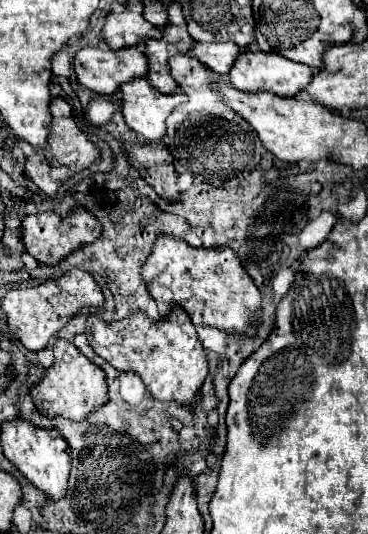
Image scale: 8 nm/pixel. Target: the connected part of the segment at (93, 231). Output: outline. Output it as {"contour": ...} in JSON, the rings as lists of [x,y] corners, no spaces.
{"contour":[[[76,208],[70,216],[60,218],[54,212],[26,216],[22,220],[22,238],[28,254],[32,254],[42,264],[58,264],[68,254],[72,254],[78,246],[90,244],[100,238],[100,222],[84,208]]]}

